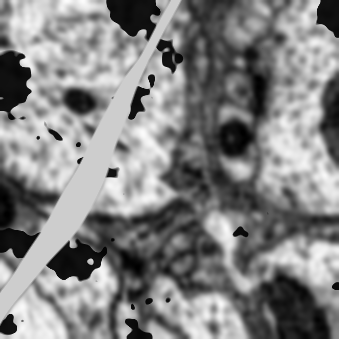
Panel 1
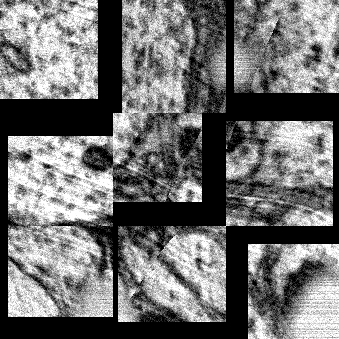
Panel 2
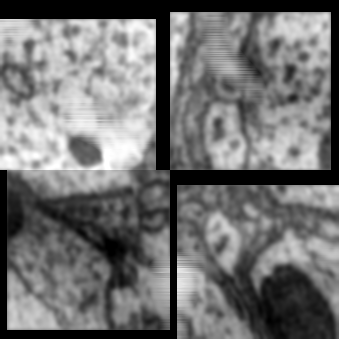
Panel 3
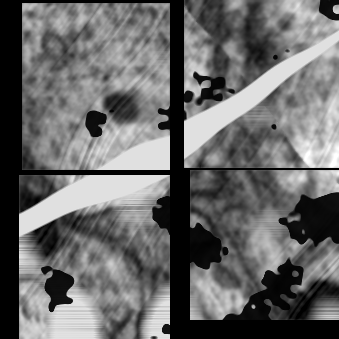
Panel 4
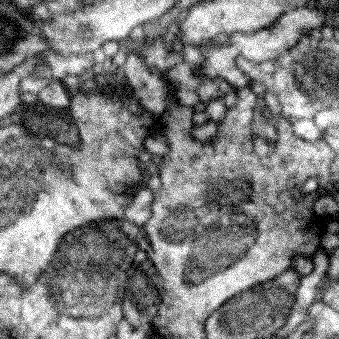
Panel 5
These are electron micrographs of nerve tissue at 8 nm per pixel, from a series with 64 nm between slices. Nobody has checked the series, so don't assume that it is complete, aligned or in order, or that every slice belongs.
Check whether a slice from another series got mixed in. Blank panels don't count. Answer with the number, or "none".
5

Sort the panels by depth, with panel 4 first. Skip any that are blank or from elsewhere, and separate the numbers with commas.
4, 3, 2, 1

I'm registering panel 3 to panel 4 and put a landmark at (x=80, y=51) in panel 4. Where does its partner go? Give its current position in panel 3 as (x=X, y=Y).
(x=37, y=81)

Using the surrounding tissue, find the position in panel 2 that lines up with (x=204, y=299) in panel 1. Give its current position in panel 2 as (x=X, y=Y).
(x=190, y=238)

